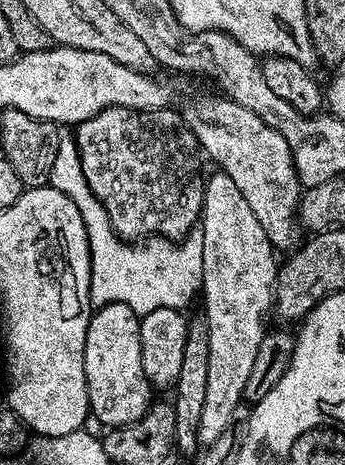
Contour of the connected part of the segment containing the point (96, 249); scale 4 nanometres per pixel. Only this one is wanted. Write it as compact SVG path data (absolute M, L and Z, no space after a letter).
M60 138L57 157L53 160L50 186L56 187L77 209L81 209L81 221L85 221L85 233L91 254L91 284L89 297L92 308L98 309L110 303L129 305L137 316L153 313L153 309L183 311L191 302L200 298L203 290L203 232L190 231L181 241L162 237L147 237L131 242L120 239L111 228L109 213L89 189L85 173L81 169L81 157L74 138Z

